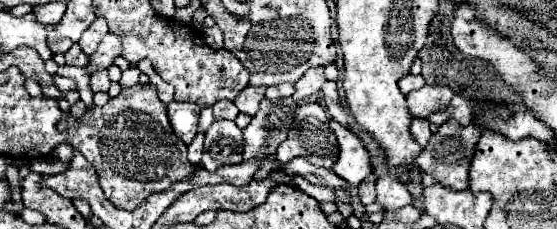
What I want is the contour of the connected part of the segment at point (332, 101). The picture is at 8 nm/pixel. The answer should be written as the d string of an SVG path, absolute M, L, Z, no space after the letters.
M326 81L324 87L322 87L322 93L324 93L326 109L328 109L328 113L330 113L336 121L340 121L342 125L350 125L350 123L354 123L352 115L350 115L350 113L344 113L342 105L340 105L340 97L338 97L336 83L334 83L334 81Z

